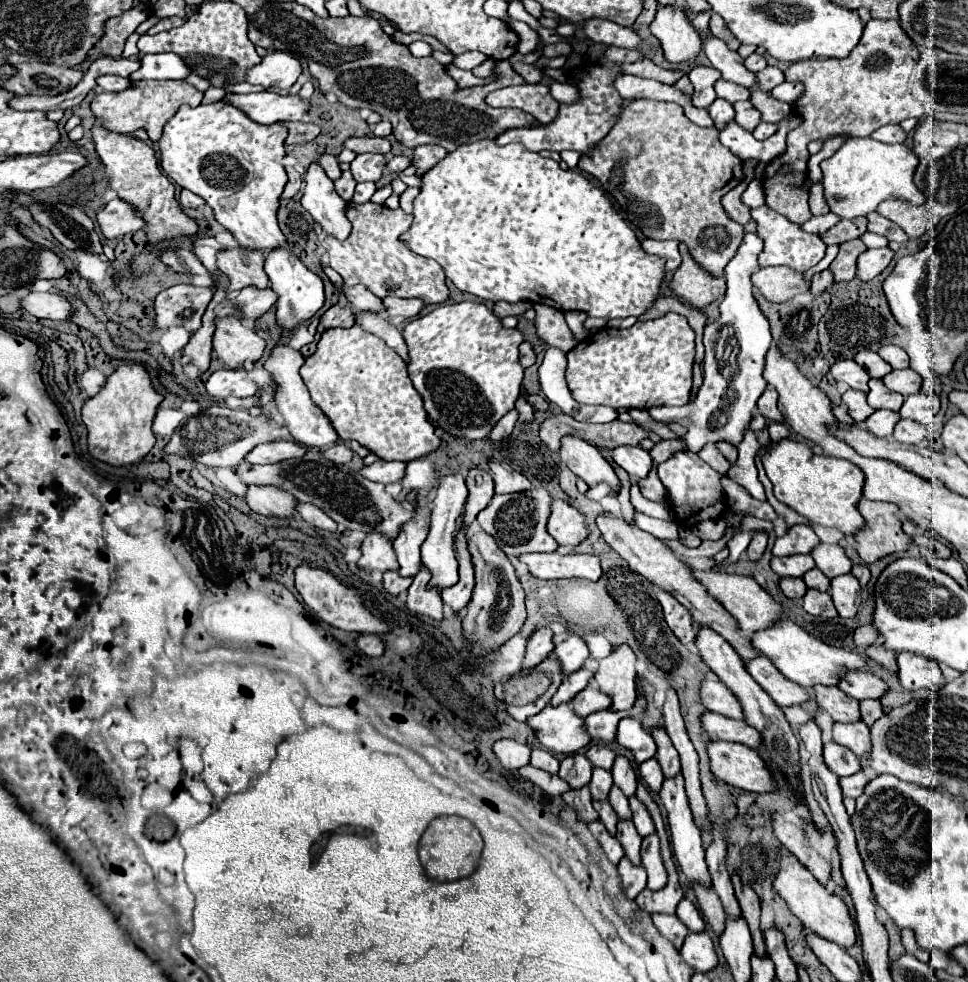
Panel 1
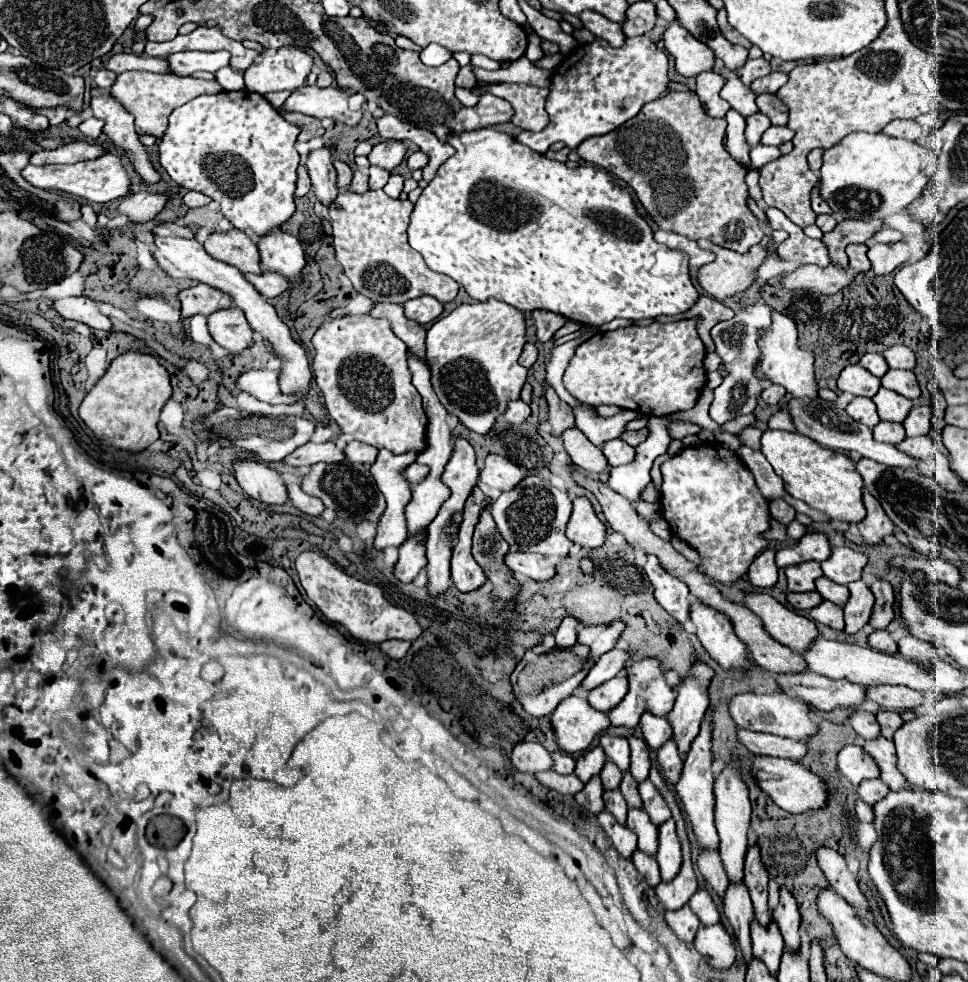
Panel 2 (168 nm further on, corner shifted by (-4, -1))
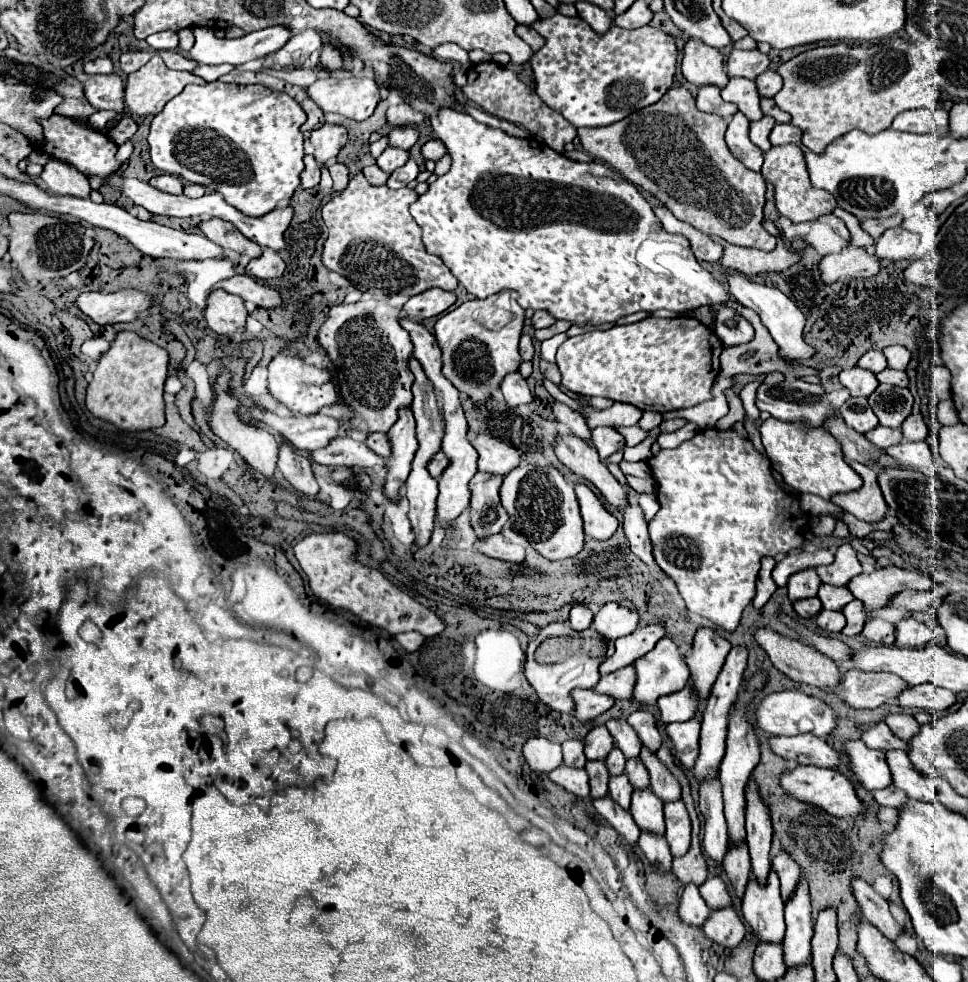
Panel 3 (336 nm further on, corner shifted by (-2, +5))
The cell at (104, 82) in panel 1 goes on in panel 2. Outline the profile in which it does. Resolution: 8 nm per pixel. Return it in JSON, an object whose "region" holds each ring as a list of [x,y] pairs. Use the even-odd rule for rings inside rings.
{"region":[[[100,68],[98,74],[94,76],[94,82],[96,82],[98,88],[102,88],[102,90],[108,90],[108,88],[114,84],[114,80],[116,80],[116,74],[110,72],[110,70],[106,70],[106,68]]]}

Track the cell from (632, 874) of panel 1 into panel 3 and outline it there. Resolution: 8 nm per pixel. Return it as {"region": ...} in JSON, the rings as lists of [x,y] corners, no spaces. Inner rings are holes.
{"region":[[[642,832],[638,838],[638,846],[644,852],[644,856],[656,864],[662,872],[668,872],[672,866],[672,856],[668,850],[668,844],[662,836],[654,836],[650,832]]]}

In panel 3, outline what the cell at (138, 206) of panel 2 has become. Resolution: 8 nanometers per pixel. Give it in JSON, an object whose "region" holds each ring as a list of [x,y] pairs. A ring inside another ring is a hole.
{"region":[[[162,174],[162,176],[154,176],[150,180],[150,184],[162,192],[168,192],[168,194],[182,194],[182,182],[170,174]]]}

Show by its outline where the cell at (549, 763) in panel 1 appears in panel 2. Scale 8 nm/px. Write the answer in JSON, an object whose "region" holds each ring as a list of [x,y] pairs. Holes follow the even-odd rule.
{"region":[[[554,752],[552,758],[554,758],[554,770],[556,772],[562,772],[562,774],[572,774],[574,772],[576,760],[574,760],[572,754],[568,754],[568,752]]]}

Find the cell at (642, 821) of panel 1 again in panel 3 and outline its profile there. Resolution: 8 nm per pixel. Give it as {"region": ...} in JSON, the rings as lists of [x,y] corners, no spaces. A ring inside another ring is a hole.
{"region":[[[642,748],[640,760],[644,762],[644,766],[646,766],[648,774],[650,774],[650,790],[662,802],[680,800],[680,784],[678,784],[678,780],[670,774],[670,770],[664,764],[660,764],[656,754],[652,754],[646,748]]]}

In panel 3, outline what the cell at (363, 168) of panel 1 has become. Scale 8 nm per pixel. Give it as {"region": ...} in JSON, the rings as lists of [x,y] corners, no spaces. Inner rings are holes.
{"region":[[[406,126],[406,128],[392,128],[386,134],[386,138],[388,138],[388,146],[408,148],[410,150],[416,144],[416,140],[418,140],[418,132],[416,132],[416,128],[410,128],[410,126]]]}

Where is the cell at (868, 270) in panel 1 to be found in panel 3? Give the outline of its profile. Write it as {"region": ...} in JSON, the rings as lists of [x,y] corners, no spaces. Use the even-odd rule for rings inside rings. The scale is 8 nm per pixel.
{"region":[[[890,228],[876,240],[876,256],[880,260],[902,260],[912,258],[918,246],[918,234],[906,232],[902,228]]]}

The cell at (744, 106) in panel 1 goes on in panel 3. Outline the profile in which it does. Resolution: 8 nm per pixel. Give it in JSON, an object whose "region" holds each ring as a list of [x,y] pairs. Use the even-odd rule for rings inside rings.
{"region":[[[764,116],[762,120],[756,120],[750,124],[750,140],[764,152],[770,148],[768,134],[774,128],[774,124],[776,124],[776,120],[772,116]]]}

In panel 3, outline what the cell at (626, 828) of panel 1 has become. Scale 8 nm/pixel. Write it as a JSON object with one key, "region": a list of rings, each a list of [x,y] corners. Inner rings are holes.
{"region":[[[650,788],[636,790],[632,794],[630,814],[642,832],[654,832],[656,836],[664,836],[664,810],[662,800],[658,800]]]}

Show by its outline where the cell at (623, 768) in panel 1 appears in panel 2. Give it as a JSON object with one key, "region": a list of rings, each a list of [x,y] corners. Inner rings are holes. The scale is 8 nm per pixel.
{"region":[[[630,736],[628,742],[630,742],[630,748],[632,748],[630,772],[638,782],[642,782],[644,778],[648,778],[648,772],[650,772],[650,766],[652,766],[650,748],[646,746],[646,742],[640,736]]]}

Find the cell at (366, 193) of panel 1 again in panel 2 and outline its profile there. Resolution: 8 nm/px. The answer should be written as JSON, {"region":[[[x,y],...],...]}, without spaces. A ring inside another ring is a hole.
{"region":[[[370,166],[370,190],[376,190],[376,188],[384,188],[386,182],[390,178],[390,172],[380,168],[380,166]]]}

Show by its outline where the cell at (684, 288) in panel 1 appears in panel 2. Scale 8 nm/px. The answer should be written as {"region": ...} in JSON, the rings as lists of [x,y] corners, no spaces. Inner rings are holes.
{"region":[[[700,240],[700,244],[706,250],[708,248],[714,250],[716,260],[700,268],[698,282],[708,296],[712,296],[720,302],[726,300],[728,296],[740,294],[748,286],[752,286],[756,280],[758,268],[770,256],[770,248],[764,244],[754,246],[746,254],[732,252],[728,248],[712,244],[710,240]]]}

